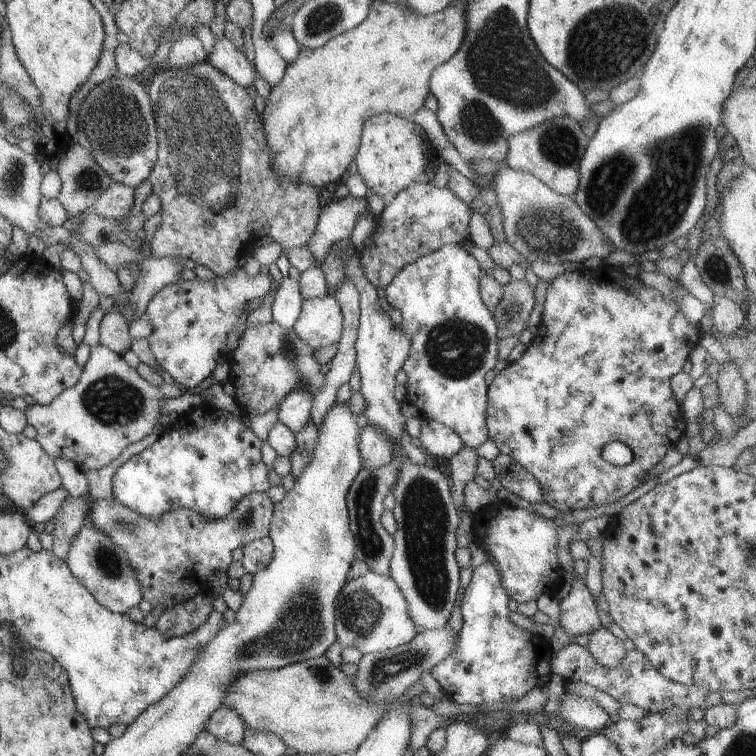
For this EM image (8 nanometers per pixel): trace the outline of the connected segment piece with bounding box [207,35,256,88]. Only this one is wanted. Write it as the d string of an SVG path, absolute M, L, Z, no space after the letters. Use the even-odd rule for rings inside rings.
M226 36L216 39L214 50L207 56L208 61L214 68L225 72L240 86L247 88L252 85L256 78L255 66L244 55L240 48L236 48Z

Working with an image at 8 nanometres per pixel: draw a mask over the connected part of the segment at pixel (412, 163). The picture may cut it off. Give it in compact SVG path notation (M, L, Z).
M382 113L370 117L363 124L361 144L354 161L357 165L357 172L360 173L368 188L382 197L390 198L398 194L403 188L408 188L417 182L432 182L434 174L436 174L434 172L436 170L436 164L434 164L436 160L429 159L432 156L438 156L438 154L434 146L430 144L430 138L428 138L428 134L422 126L395 114Z

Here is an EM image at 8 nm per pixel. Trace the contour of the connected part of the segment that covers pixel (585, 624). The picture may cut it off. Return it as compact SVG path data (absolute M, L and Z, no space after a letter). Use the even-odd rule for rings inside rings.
M574 575L572 590L560 600L560 628L572 638L583 633L594 632L601 627L595 597L592 596L586 581Z

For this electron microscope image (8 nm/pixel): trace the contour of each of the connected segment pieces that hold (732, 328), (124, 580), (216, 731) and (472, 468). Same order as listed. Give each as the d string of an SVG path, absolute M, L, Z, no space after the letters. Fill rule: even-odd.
M715 296L716 303L712 305L713 328L724 336L735 336L740 326L746 325L746 314L742 308L726 296Z
M89 516L84 519L84 526L74 538L65 561L80 584L83 584L86 590L110 612L128 615L128 612L138 607L141 599L144 598L142 586L134 576L134 569L130 566L130 560L124 548L114 544L110 536L106 536L102 530L94 528Z
M226 706L218 707L204 724L204 731L210 732L212 736L222 742L233 745L242 744L247 729L242 716L238 716L238 712L234 712L232 708L226 708Z
M464 447L449 459L451 495L456 506L464 505L465 486L476 477L479 458L476 449Z

